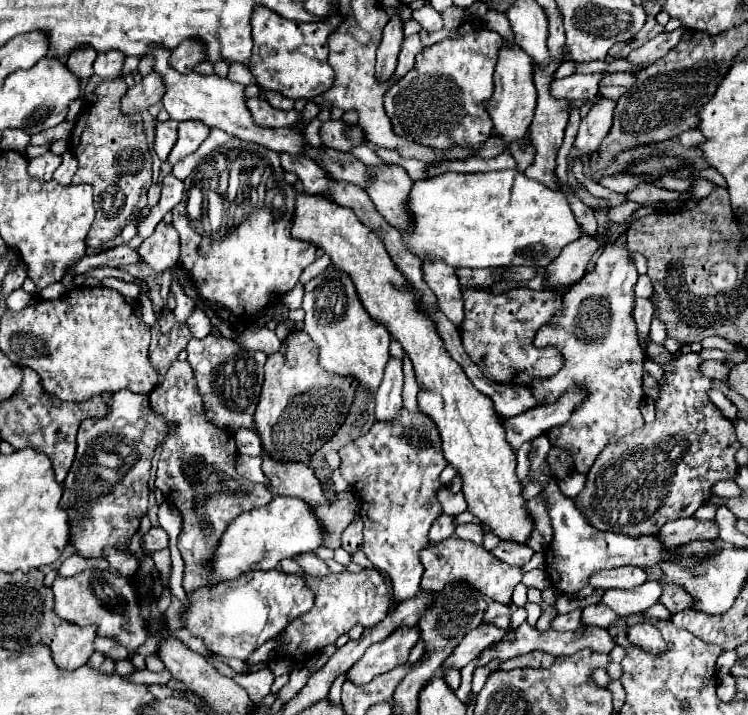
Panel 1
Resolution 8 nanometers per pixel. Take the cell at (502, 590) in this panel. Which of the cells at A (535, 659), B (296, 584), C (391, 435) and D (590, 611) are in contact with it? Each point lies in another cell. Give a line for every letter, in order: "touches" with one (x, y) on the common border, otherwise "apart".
A: apart
B: apart
C: touches (421, 564)
D: apart

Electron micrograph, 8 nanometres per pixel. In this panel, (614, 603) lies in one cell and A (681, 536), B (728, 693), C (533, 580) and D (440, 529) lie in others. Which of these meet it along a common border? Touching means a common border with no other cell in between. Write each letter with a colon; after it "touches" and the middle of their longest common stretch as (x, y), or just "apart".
A: apart
B: apart
C: apart
D: apart

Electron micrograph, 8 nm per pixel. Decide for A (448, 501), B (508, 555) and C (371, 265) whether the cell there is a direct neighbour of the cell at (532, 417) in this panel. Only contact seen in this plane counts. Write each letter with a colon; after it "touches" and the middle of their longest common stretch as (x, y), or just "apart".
A: apart
B: apart
C: touches (506, 438)

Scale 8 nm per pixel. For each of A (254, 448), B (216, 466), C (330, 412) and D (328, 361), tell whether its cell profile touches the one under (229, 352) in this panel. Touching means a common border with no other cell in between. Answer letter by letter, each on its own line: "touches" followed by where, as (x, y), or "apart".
A: touches (243, 428)
B: touches (202, 400)
C: touches (260, 391)
D: apart

